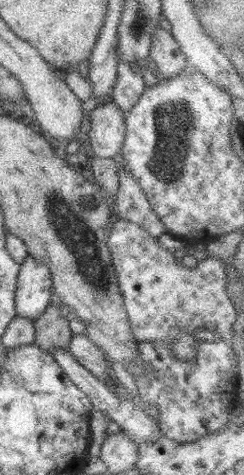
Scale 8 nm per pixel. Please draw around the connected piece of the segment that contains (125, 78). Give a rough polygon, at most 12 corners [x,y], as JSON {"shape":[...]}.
{"shape":[[122,59],[116,68],[112,100],[124,113],[145,88],[139,75]]}

